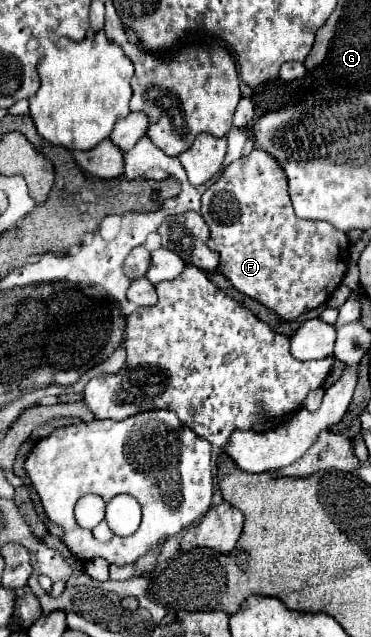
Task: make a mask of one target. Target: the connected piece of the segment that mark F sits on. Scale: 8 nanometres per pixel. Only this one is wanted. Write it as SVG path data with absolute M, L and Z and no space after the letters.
M253 149L247 157L233 161L203 193L201 203L201 213L211 229L209 247L221 255L219 273L223 273L237 291L277 311L281 319L293 321L301 313L321 307L341 285L347 271L347 259L341 253L341 247L349 247L347 235L325 221L307 221L295 215L287 193L287 177L267 153Z

